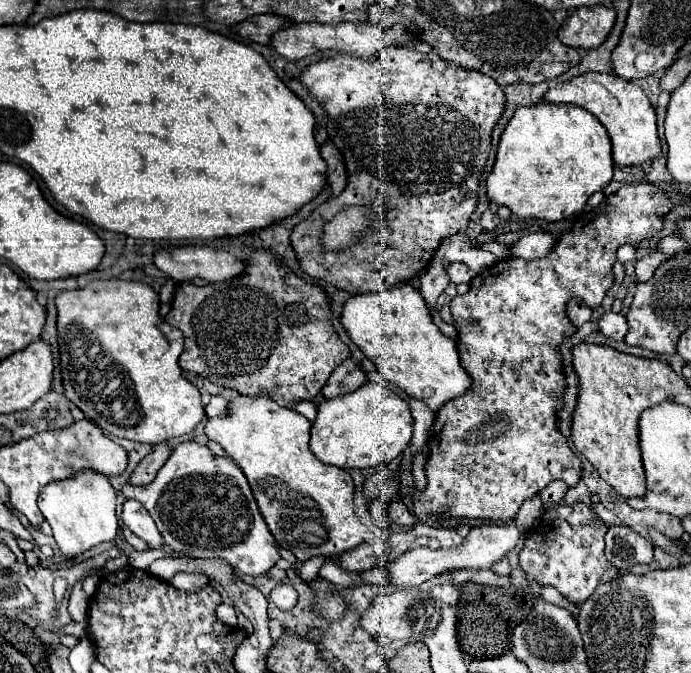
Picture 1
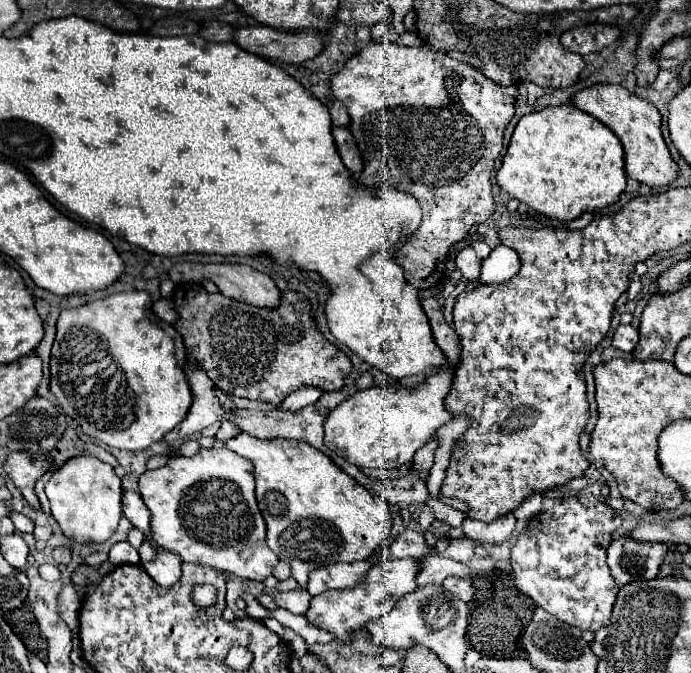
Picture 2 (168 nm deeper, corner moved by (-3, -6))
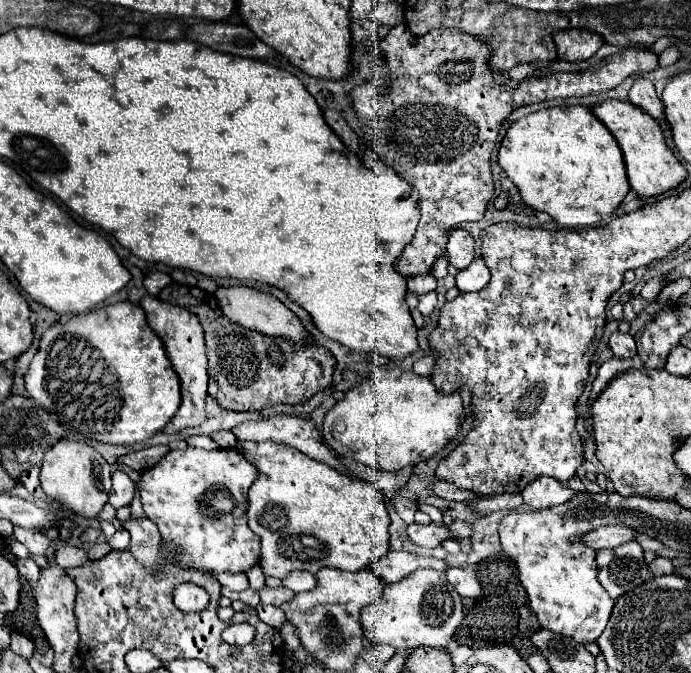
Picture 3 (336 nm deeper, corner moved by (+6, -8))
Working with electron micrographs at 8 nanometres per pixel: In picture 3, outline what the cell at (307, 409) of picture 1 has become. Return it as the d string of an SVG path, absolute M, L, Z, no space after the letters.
M221 430L211 434L211 438L215 440L219 448L234 448L237 444L237 439L231 431Z

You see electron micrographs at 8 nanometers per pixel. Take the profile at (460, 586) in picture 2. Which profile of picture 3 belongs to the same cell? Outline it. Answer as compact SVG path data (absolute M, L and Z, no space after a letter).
M449 568L447 570L449 584L459 592L463 598L477 598L481 594L481 584L473 570L461 570L461 568Z

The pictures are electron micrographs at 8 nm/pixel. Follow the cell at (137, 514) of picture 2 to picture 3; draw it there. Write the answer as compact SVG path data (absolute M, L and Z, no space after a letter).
M113 472L113 488L109 492L109 504L113 508L129 506L133 500L133 494L135 494L133 480L123 472Z

